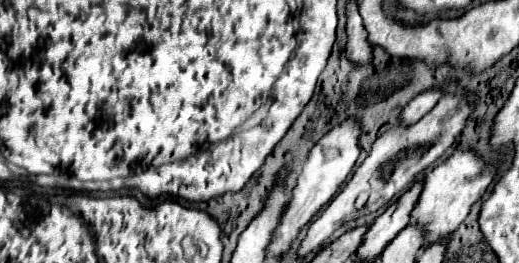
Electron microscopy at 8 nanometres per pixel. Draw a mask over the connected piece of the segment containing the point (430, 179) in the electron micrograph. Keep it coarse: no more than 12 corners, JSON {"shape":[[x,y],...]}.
{"shape":[[471,149],[427,171],[411,223],[431,247],[461,225],[495,169]]}

